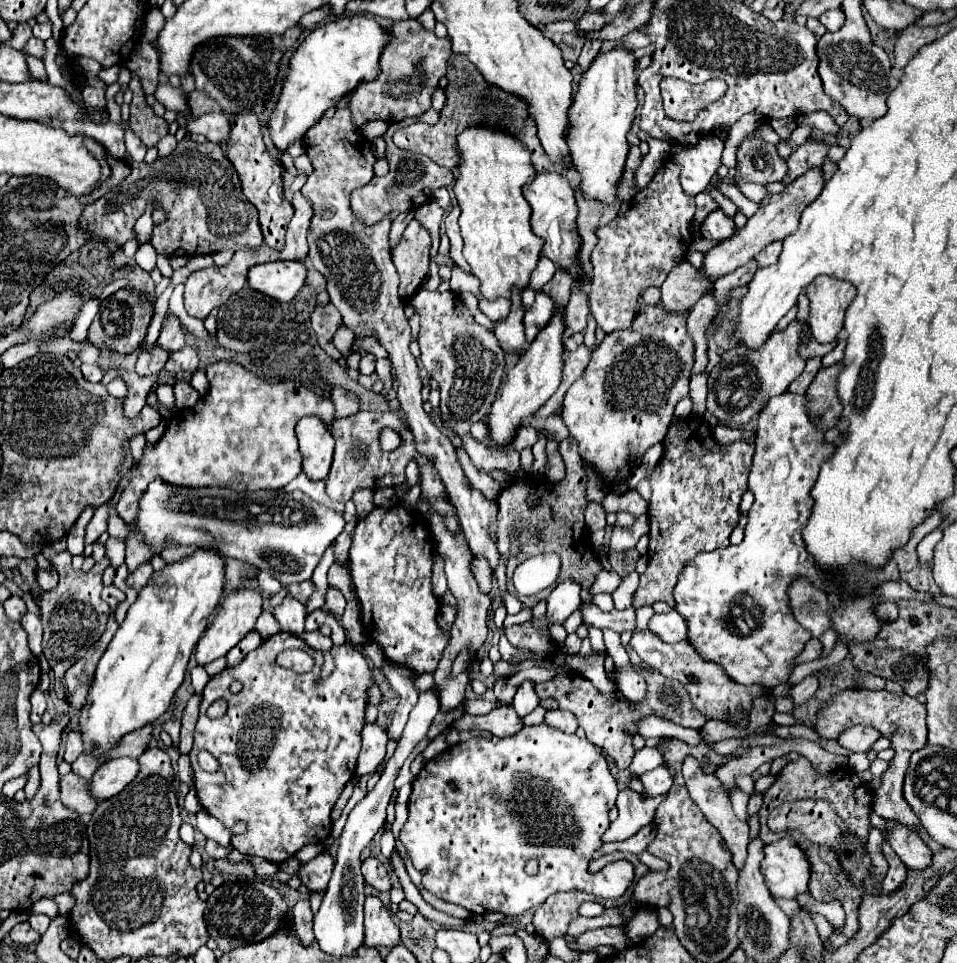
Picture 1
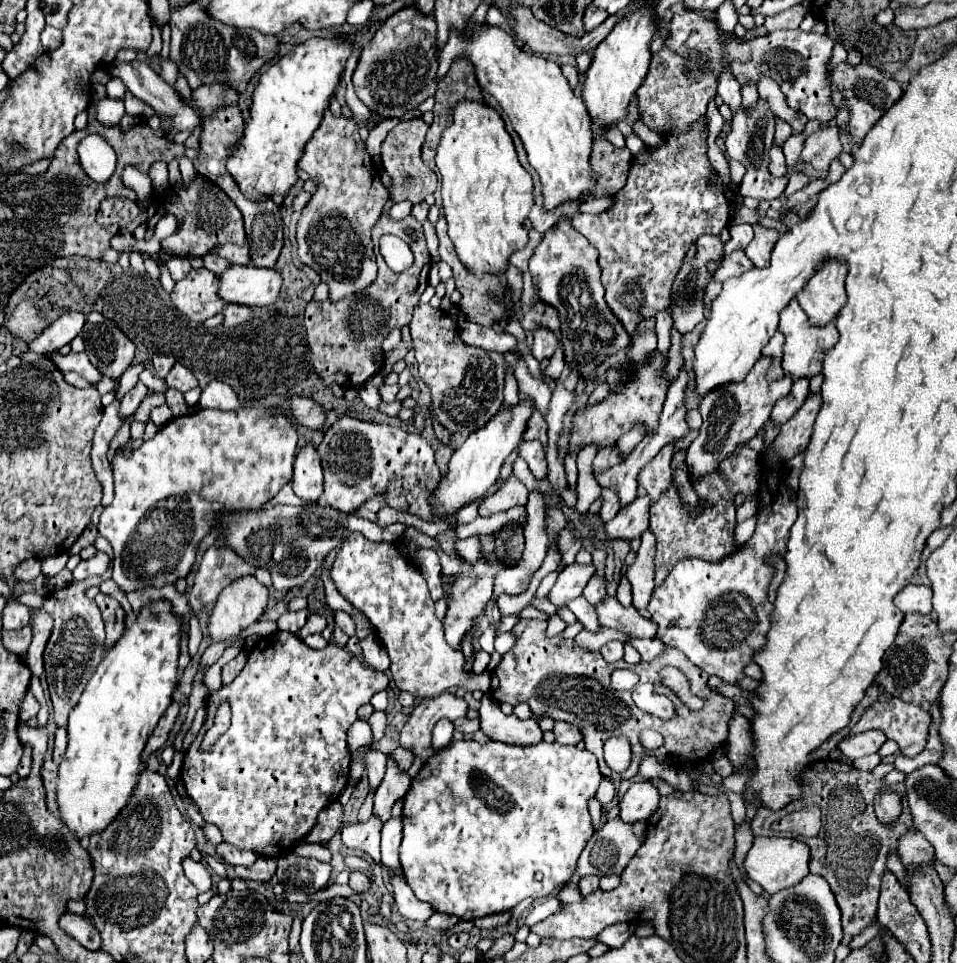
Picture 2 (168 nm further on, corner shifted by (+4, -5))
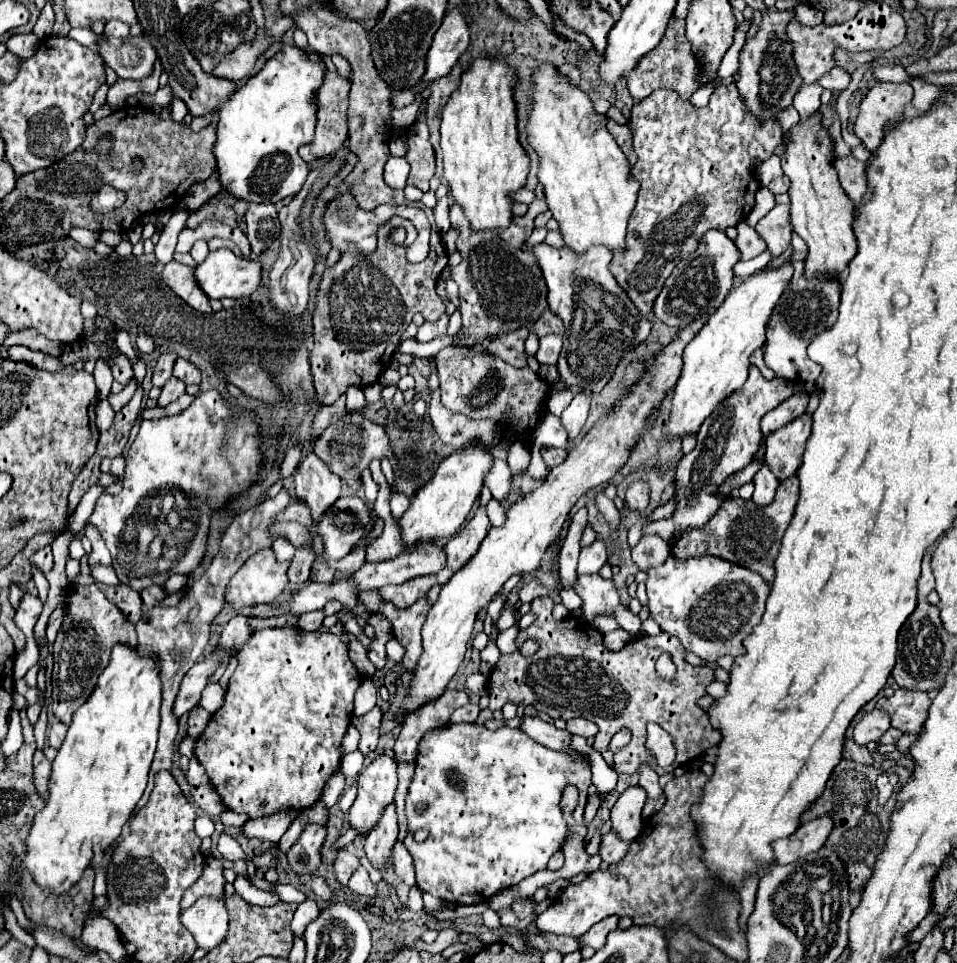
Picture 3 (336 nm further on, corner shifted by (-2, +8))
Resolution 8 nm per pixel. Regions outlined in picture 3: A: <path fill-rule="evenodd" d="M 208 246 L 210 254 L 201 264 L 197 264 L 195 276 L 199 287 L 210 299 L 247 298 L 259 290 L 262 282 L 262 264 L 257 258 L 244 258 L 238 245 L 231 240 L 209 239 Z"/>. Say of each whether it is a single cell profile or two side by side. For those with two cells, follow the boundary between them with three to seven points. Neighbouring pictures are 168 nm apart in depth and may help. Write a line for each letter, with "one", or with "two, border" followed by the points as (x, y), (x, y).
A: two, border (210, 251), (219, 247), (227, 247), (240, 255)

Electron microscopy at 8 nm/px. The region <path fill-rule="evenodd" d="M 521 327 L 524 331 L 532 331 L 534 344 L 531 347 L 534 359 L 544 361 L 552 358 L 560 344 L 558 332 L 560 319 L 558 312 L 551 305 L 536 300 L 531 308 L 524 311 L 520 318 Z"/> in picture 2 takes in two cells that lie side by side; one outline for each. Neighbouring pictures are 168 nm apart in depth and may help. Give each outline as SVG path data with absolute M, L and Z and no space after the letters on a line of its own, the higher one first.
M536 300L531 308L524 311L523 316L520 318L520 323L524 331L533 332L539 327L543 327L553 334L558 334L561 325L556 309L539 300Z
M539 327L533 331L534 344L531 347L534 359L544 361L544 359L552 358L556 352L557 345L560 344L558 334L553 334L548 329Z

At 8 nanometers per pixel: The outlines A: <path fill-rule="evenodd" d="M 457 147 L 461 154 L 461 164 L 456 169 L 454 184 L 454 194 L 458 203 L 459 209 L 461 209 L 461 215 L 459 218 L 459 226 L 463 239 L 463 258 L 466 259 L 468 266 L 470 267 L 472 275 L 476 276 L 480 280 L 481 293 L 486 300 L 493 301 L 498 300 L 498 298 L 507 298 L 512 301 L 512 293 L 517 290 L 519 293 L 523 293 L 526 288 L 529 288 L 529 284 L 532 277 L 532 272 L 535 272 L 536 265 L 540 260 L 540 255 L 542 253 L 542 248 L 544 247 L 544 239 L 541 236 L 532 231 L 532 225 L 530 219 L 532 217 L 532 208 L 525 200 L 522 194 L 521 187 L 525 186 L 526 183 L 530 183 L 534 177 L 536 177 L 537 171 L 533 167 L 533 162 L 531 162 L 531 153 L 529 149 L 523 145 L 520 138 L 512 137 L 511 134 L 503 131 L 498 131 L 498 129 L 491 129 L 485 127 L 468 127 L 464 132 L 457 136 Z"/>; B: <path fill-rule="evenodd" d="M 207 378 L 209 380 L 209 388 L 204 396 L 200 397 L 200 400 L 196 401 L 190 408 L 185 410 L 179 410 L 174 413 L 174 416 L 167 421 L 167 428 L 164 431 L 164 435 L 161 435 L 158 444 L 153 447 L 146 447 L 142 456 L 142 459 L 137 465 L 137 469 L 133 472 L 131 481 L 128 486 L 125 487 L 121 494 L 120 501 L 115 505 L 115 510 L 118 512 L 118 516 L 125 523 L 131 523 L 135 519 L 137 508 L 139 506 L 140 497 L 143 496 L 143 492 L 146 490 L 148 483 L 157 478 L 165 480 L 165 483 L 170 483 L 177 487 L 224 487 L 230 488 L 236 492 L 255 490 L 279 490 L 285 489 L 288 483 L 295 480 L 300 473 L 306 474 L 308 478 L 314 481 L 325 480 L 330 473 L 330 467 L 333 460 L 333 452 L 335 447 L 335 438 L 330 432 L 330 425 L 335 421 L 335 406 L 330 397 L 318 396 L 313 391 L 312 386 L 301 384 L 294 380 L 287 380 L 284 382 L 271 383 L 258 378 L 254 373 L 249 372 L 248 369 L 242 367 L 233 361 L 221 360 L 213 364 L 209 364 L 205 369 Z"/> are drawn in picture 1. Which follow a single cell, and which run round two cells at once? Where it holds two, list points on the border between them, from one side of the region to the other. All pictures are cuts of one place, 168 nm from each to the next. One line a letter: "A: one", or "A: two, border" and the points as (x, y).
A: one
B: two, border (328, 427), (316, 414), (303, 416), (295, 425), (303, 472)

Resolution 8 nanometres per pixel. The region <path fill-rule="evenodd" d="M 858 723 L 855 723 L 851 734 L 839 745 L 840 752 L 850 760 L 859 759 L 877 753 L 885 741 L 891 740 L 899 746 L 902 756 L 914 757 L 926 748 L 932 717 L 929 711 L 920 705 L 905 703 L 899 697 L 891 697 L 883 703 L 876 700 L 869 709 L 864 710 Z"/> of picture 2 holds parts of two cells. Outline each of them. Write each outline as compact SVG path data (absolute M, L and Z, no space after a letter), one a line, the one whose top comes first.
M892 696L883 703L876 700L869 709L864 710L861 717L852 728L851 735L864 731L880 730L880 732L885 733L887 740L895 741L902 756L909 758L918 755L926 748L932 726L932 717L929 711L923 709L920 705L905 703L899 697Z
M871 730L849 735L839 745L840 752L850 760L859 759L877 753L882 744L887 741L885 733Z

